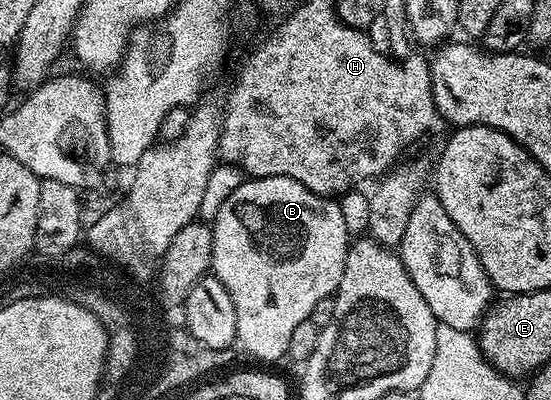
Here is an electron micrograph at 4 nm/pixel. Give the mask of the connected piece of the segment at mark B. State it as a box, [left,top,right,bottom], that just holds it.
[211,177,351,363]

